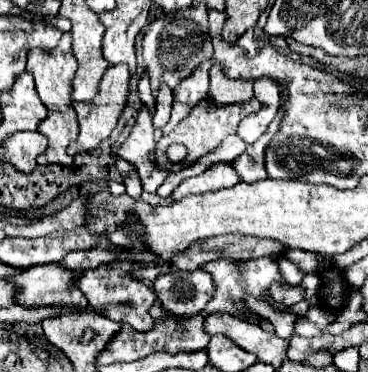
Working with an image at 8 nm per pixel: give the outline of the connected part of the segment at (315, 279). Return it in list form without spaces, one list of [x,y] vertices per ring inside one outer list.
[[[317,273],[305,274],[300,285],[305,289],[305,299],[309,299],[316,294],[317,288],[321,285],[321,278]]]

